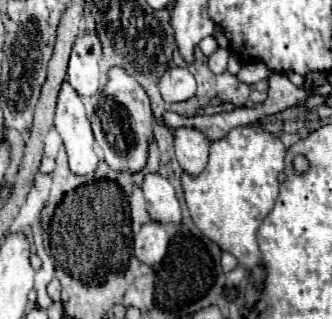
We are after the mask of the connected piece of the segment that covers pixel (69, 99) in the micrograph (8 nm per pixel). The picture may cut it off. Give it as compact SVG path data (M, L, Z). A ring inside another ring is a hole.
M68 82L62 84L60 96L58 96L54 126L64 142L70 170L78 176L92 174L98 168L98 156L94 150L90 120L86 118L80 96Z

